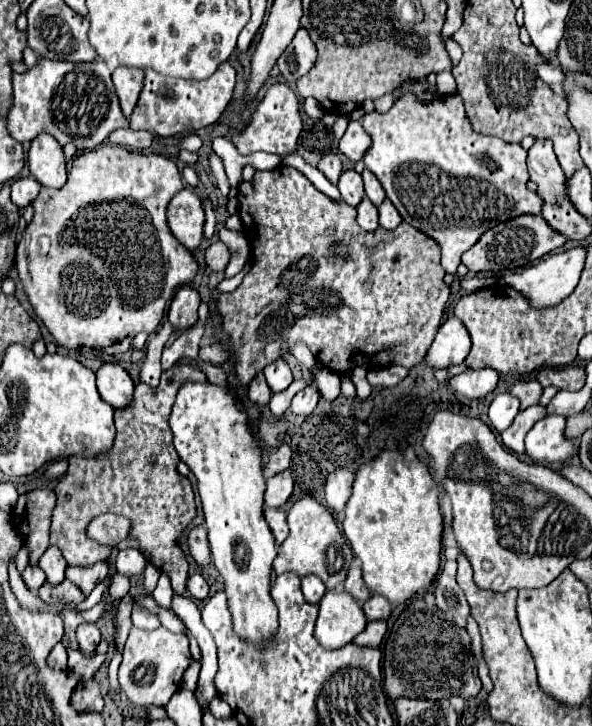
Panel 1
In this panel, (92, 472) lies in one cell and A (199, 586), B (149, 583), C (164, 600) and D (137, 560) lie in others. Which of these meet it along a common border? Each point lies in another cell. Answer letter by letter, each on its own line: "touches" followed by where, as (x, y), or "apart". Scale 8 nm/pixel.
A: touches (186, 581)
B: touches (156, 567)
C: touches (170, 581)
D: touches (144, 556)

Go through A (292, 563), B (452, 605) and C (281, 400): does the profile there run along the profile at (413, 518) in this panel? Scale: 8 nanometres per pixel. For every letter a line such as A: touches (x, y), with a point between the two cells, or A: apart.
A: touches (346, 538)
B: touches (437, 574)
C: apart

